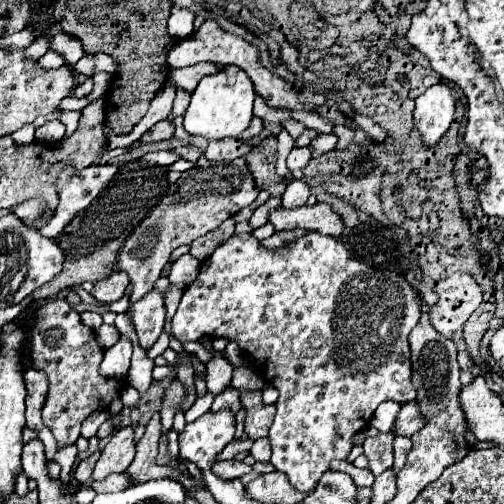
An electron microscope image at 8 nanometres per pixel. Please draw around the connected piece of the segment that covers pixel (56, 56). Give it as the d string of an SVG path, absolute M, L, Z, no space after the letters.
M48 51L44 57L40 57L40 63L42 63L42 67L46 67L46 69L56 69L56 67L62 67L66 61L64 61L64 57L60 55L60 53L56 53L56 51Z

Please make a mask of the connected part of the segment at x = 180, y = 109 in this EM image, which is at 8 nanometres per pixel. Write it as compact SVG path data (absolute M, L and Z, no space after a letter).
M178 89L178 91L176 91L176 99L174 99L172 115L184 115L188 103L190 103L190 93L184 91L184 89Z

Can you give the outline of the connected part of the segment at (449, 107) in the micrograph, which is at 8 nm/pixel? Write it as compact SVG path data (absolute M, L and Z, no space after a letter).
M446 83L432 85L416 99L414 121L426 147L434 147L434 143L438 143L448 131L454 119L454 105L454 89L450 89Z

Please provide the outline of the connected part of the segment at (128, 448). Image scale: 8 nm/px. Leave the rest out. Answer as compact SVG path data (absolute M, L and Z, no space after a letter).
M122 427L118 429L112 439L108 441L108 445L104 447L92 479L104 479L110 473L124 473L126 467L130 467L132 459L136 455L136 441L134 441L134 429L132 427Z

